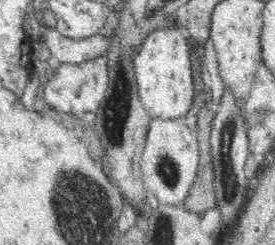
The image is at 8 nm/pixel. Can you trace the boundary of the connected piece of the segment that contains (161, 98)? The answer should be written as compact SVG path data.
M172 23L149 32L133 52L133 68L140 102L151 118L184 119L196 96L187 33Z

